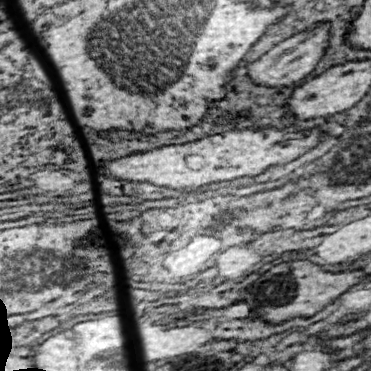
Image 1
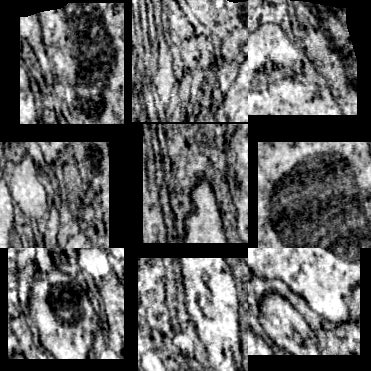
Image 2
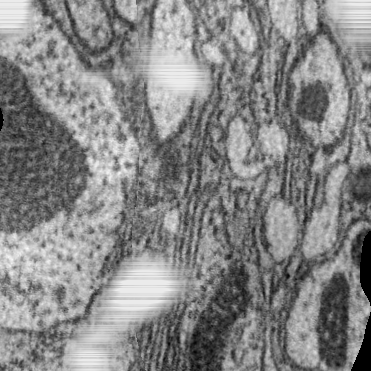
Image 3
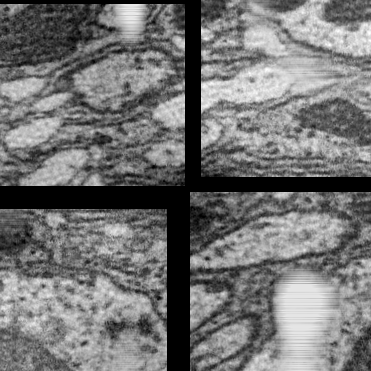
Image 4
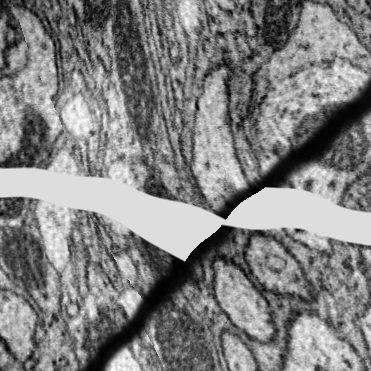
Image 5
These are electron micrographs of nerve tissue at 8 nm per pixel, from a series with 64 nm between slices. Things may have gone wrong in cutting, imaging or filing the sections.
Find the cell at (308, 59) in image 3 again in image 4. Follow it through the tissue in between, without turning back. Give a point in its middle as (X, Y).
(122, 79)

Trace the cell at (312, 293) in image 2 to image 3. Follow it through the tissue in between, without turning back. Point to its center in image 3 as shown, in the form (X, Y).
(38, 270)

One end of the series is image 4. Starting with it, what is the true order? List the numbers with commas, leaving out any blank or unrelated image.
4, 3, 2, 1, 5

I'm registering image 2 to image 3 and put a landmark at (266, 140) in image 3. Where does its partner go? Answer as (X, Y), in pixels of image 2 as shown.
(95, 248)

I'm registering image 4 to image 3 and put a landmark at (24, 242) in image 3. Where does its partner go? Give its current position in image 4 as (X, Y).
(80, 370)

